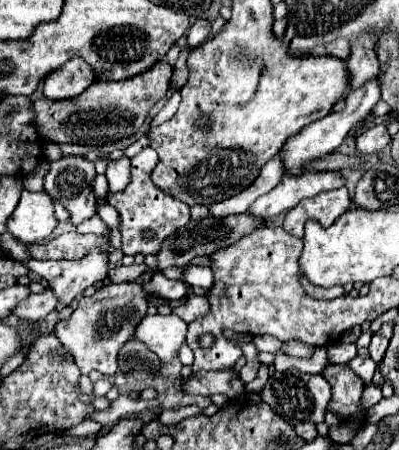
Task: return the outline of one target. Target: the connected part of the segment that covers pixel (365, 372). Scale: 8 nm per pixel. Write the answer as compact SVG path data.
M355 357L355 359L351 359L349 367L351 367L365 383L371 381L371 377L373 377L373 373L375 373L375 369L377 369L377 365L373 363L371 357Z

